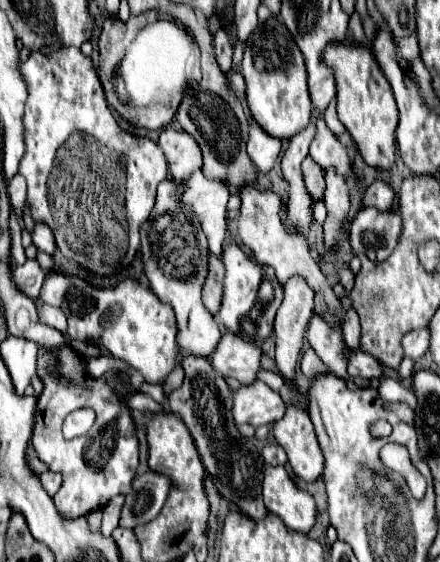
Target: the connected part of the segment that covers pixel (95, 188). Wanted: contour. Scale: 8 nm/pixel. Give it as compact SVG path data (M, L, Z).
M61 47L49 55L35 51L27 57L27 61L23 61L21 73L27 85L23 115L25 155L19 163L19 175L23 175L27 181L25 207L29 207L35 221L47 223L51 227L57 247L67 259L79 263L93 275L109 277L131 265L139 251L141 223L153 209L157 185L169 177L165 155L161 147L149 137L135 137L119 127L107 107L91 57L83 55L81 49Z

